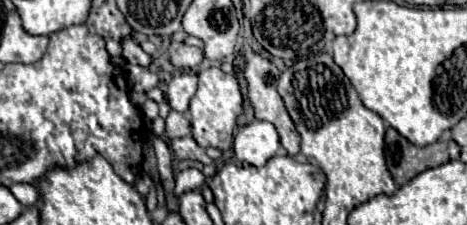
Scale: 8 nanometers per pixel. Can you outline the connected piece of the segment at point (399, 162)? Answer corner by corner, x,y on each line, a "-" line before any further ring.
393,127
385,129
385,159
387,169
397,185
405,185
415,175
429,167
437,167
449,161
445,143
435,143
429,147
417,147
399,135

